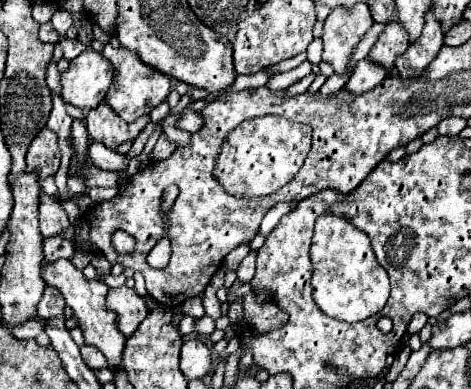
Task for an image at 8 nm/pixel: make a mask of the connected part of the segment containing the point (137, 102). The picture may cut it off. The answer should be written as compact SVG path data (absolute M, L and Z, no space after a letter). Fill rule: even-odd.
M104 45L102 57L108 59L114 65L114 79L110 85L110 91L106 93L106 103L118 113L118 117L122 117L124 121L132 123L134 119L138 119L144 113L150 113L156 105L160 105L168 93L170 93L170 77L162 75L160 71L156 71L154 67L148 67L146 63L140 61L140 57L124 47L114 49L112 45Z

